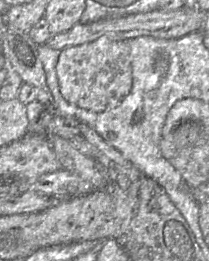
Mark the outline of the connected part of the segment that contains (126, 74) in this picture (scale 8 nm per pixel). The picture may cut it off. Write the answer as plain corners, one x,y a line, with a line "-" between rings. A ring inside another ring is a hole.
100,37
61,50
56,64
60,93
71,104
92,112
116,107
132,89
131,49
128,40

